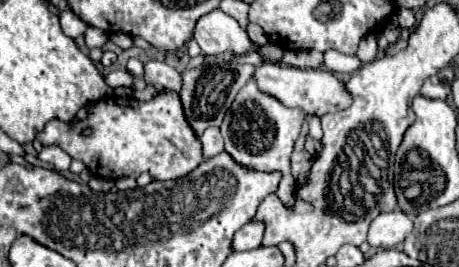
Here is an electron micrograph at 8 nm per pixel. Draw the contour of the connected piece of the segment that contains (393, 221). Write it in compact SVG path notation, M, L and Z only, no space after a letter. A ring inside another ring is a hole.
M400 209L378 215L368 231L368 245L374 249L392 249L400 245L412 231L412 219Z

